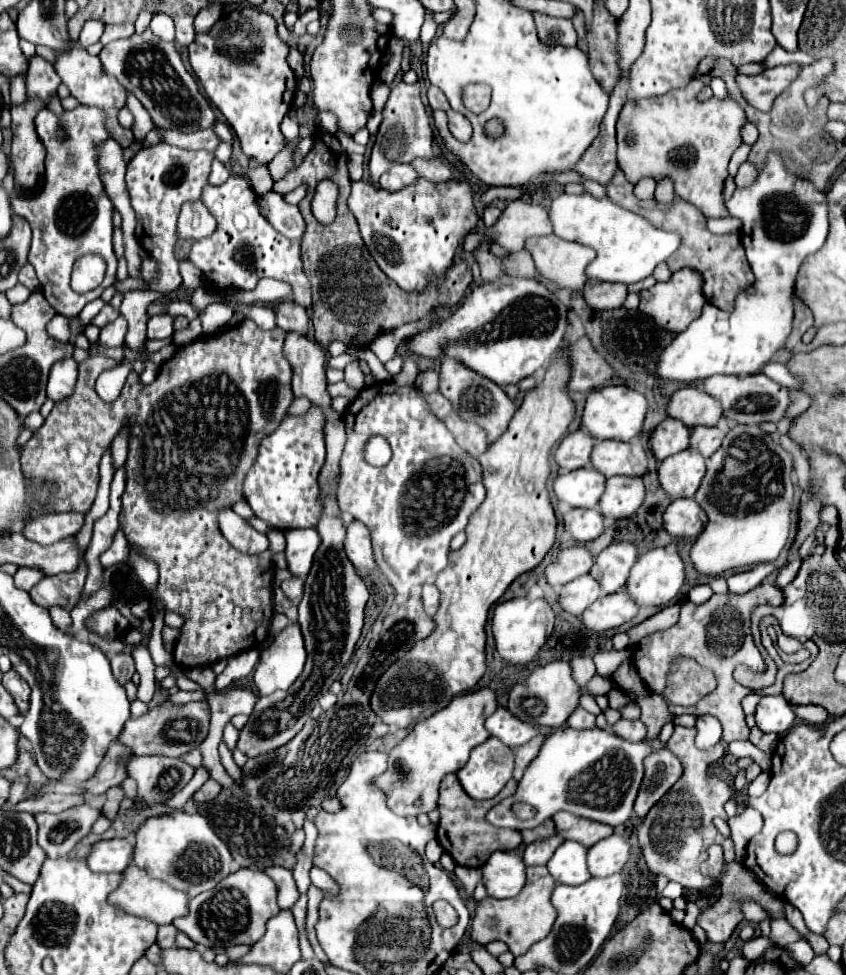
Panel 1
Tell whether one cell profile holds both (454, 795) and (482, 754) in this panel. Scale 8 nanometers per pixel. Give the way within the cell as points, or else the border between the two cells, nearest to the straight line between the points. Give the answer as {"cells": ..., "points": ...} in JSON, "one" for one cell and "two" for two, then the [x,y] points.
{"cells":"two","points":[[457,773],[464,792],[470,798],[479,801],[495,798],[498,792],[501,792],[502,788],[505,788],[505,785],[513,779]]}

